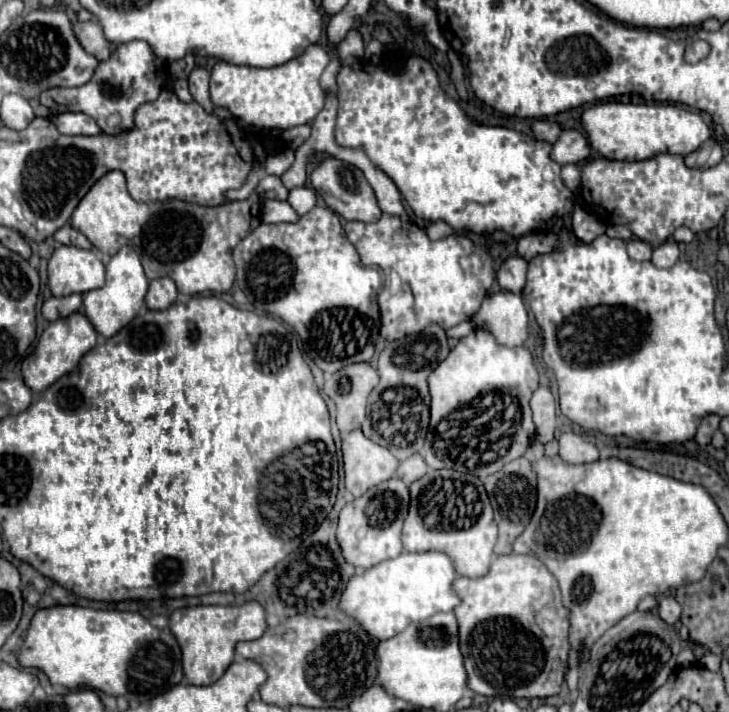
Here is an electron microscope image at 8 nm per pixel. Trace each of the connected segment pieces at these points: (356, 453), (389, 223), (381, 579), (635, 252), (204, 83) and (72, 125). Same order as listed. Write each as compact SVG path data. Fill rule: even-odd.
M361 429L351 431L343 439L343 471L345 487L353 497L365 495L371 487L395 475L399 461L387 451L367 439Z
M383 213L375 223L349 221L345 225L345 235L355 243L363 265L381 267L385 273L379 305L383 317L381 335L387 341L399 339L399 335L407 335L407 331L421 331L431 323L439 323L449 329L471 319L495 283L495 259L467 235L451 235L431 241L423 225L403 221L389 213ZM407 289L411 295L405 295ZM407 309L413 309L413 315L411 311L407 313Z
M439 551L425 553L401 553L395 559L387 559L363 575L355 575L343 591L343 603L339 605L347 615L355 617L367 633L377 639L391 639L401 633L409 623L423 621L441 611L453 611L461 599L453 591L457 571L449 555Z
M641 239L627 241L627 251L629 251L629 257L635 261L647 261L647 259L651 259L651 253L653 253L651 245Z
M195 67L189 75L189 91L193 95L193 99L207 111L215 111L215 115L219 117L229 117L227 109L215 107L209 99L209 71L203 67Z
M61 113L61 115L53 117L53 123L63 135L97 135L97 133L101 133L95 119L91 119L89 115L83 115L83 113Z

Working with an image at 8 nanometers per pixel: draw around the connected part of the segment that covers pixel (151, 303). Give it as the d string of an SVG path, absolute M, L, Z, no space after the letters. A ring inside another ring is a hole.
M161 277L161 279L153 279L149 283L149 291L147 291L147 307L149 309L167 309L177 297L177 287L171 279Z

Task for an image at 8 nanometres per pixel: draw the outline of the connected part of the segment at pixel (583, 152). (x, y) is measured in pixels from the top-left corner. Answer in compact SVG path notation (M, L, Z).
M567 129L559 137L559 141L553 145L551 159L557 163L581 163L591 155L589 143L583 143L583 133L577 129Z

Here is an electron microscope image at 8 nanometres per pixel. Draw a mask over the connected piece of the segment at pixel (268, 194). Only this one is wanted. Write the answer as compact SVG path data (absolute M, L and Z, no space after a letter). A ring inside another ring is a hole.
M265 175L259 185L257 185L257 195L261 199L287 199L287 189L285 185L281 183L279 177L273 177L273 175Z

